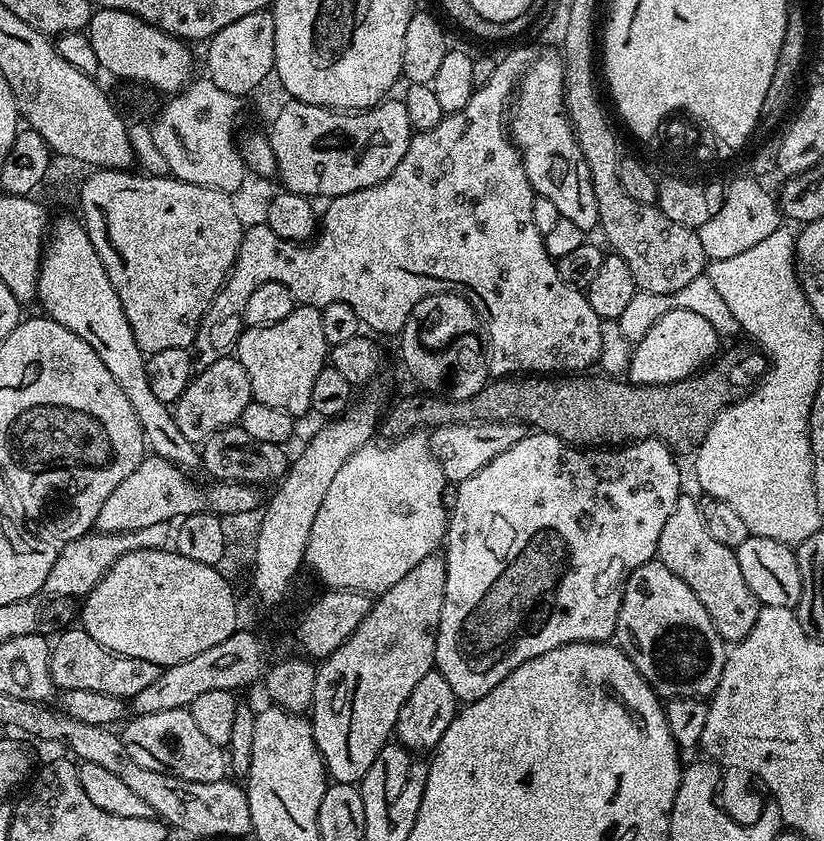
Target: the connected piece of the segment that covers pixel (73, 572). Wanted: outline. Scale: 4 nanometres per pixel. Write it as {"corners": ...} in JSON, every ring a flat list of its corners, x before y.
{"corners":[[170,519,166,522,156,522,137,532,91,532,61,545,57,551,54,567,40,588,39,597,45,600,54,597,86,596,108,572,110,566,126,553,133,552,135,549,173,549,178,542,180,521,181,519]]}

